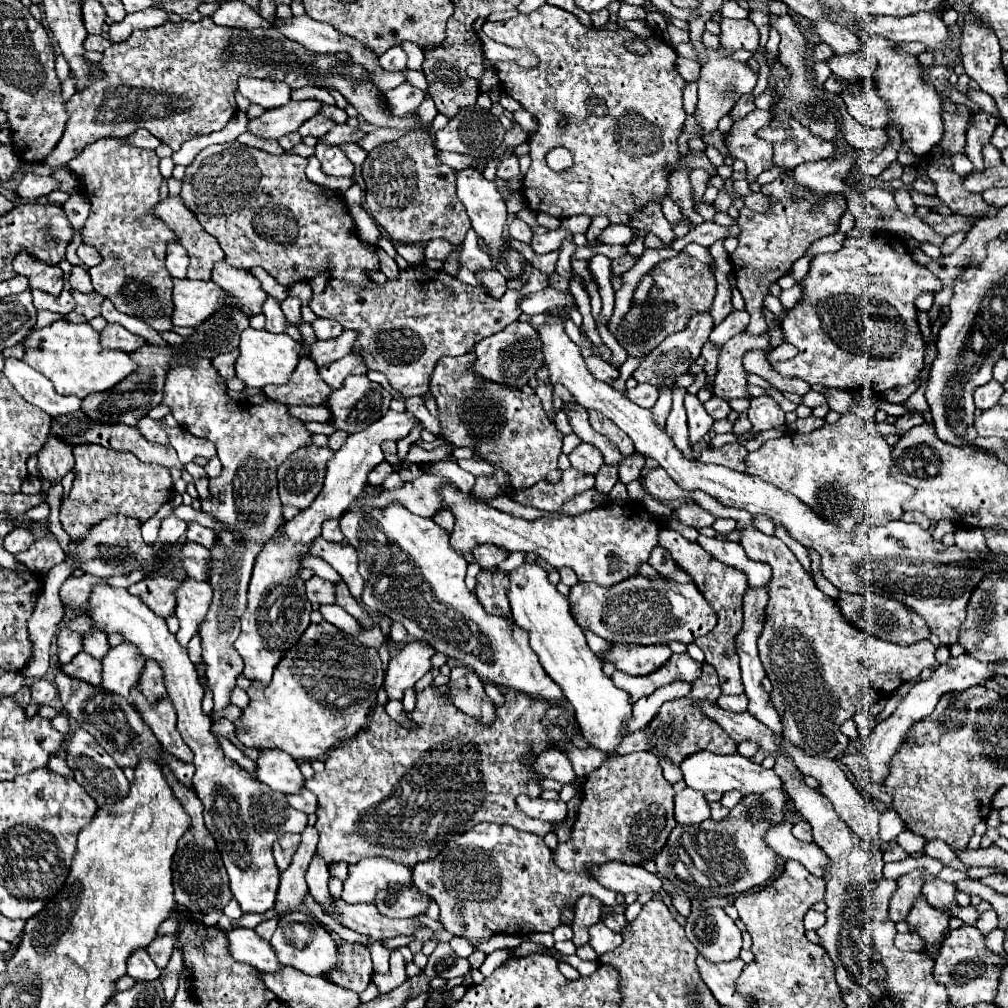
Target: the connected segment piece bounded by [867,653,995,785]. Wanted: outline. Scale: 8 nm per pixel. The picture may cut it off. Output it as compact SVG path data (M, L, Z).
M963 653L963 655L959 655L959 657L951 657L947 663L941 663L929 679L925 679L925 681L913 685L911 691L907 693L907 697L905 697L905 699L901 701L901 705L897 707L897 711L895 711L891 717L887 717L885 721L877 723L877 729L875 729L875 733L871 735L869 745L867 745L867 777L869 777L873 783L883 785L883 779L885 779L887 773L889 773L887 761L895 755L897 747L901 747L901 741L905 739L905 733L909 731L909 727L911 727L915 721L919 721L919 719L927 717L929 713L933 713L933 709L935 709L935 705L937 705L937 701L939 701L939 697L941 697L943 693L949 693L949 691L951 691L951 693L953 693L953 691L965 691L965 689L969 689L969 687L973 687L973 685L979 685L981 681L993 677L993 669L995 669L993 663L981 663L981 661L973 659L971 655Z

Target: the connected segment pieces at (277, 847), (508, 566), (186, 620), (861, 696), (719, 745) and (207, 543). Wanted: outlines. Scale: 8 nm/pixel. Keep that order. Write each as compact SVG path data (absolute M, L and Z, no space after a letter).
M283 835L279 841L275 841L273 857L275 857L279 871L285 871L289 867L299 843L301 843L301 835Z
M522 551L511 552L509 557L500 563L499 565L495 565L495 567L489 567L489 569L485 569L485 571L504 571L509 572L513 569L516 569L521 563L525 561L526 553Z
M187 577L175 589L175 597L177 597L175 617L179 619L181 625L177 633L177 641L181 647L187 647L191 637L197 633L197 623L205 619L205 607L209 607L209 599L211 599L209 583L193 581Z
M663 467L651 469L645 475L643 485L647 493L659 501L689 499L713 517L735 519L735 531L739 533L739 543L747 557L773 567L769 605L765 609L767 617L759 637L759 657L773 685L771 703L781 717L783 735L807 755L831 759L841 755L847 749L849 739L839 727L847 719L853 719L857 711L867 709L873 703L889 699L897 687L919 677L923 669L931 669L935 665L935 647L931 641L901 647L895 643L885 643L845 621L839 605L817 589L815 581L789 551L789 547L777 537L763 535L747 511L721 507L717 499L703 491L683 491Z
M703 663L703 677L693 681L689 695L675 699L675 701L665 701L661 705L659 713L647 725L651 729L649 751L663 755L675 767L679 767L683 759L687 759L689 755L699 753L699 751L711 751L711 753L721 753L721 755L737 753L737 743L733 739L729 739L729 735L699 709L699 701L707 701L707 703L715 705L719 695L721 695L721 687L719 687L717 675L709 663Z
M189 523L187 525L187 531L185 531L185 537L189 541L195 541L195 543L199 543L199 545L203 545L203 547L209 549L209 547L213 547L215 531L213 529L207 529L207 527L199 525L199 523Z

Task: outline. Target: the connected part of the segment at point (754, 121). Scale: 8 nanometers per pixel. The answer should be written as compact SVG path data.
M755 109L747 117L733 123L729 135L725 137L725 147L737 159L745 161L749 183L753 183L759 173L773 167L773 163L771 163L773 147L769 147L769 143L765 143L763 139L757 139L757 135L755 135L765 123L769 123L771 117L773 117L773 109L767 109L767 111Z

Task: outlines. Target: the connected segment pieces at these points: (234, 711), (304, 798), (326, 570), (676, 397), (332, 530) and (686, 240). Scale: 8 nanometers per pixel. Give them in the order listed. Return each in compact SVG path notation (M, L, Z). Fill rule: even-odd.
M233 704L227 705L223 711L217 711L217 713L211 711L211 713L209 713L211 719L219 719L219 717L223 717L223 719L229 719L229 721L236 721L240 716L241 709Z
M305 787L299 793L287 795L287 799L289 799L289 805L291 807L295 807L295 809L307 813L307 815L317 811L317 799L315 799L315 795L309 789L305 789Z
M309 557L309 559L305 559L305 567L313 569L321 579L327 579L327 581L331 581L331 583L341 583L341 575L339 575L333 567L329 567L329 563L325 563L325 561L319 559L319 557Z
M675 387L673 391L673 409L669 413L665 431L667 435L673 439L675 447L681 451L681 455L685 459L695 459L693 451L691 451L691 443L689 443L689 433L687 433L687 419L685 419L685 407L683 407L683 397L685 397L687 389Z
M329 519L329 523L325 523L325 527L323 527L323 535L321 537L325 541L331 541L331 543L341 543L343 541L343 533L339 529L339 521Z
M705 221L705 223L701 223L701 225L695 225L685 237L681 237L681 239L675 239L673 243L671 243L671 249L675 249L675 251L680 252L685 249L685 245L689 245L689 243L699 243L699 245L703 245L703 247L711 247L717 239L721 239L721 237L737 237L739 235L739 225L731 225L731 227L721 227L721 225L717 225L717 223L709 223L709 221Z

